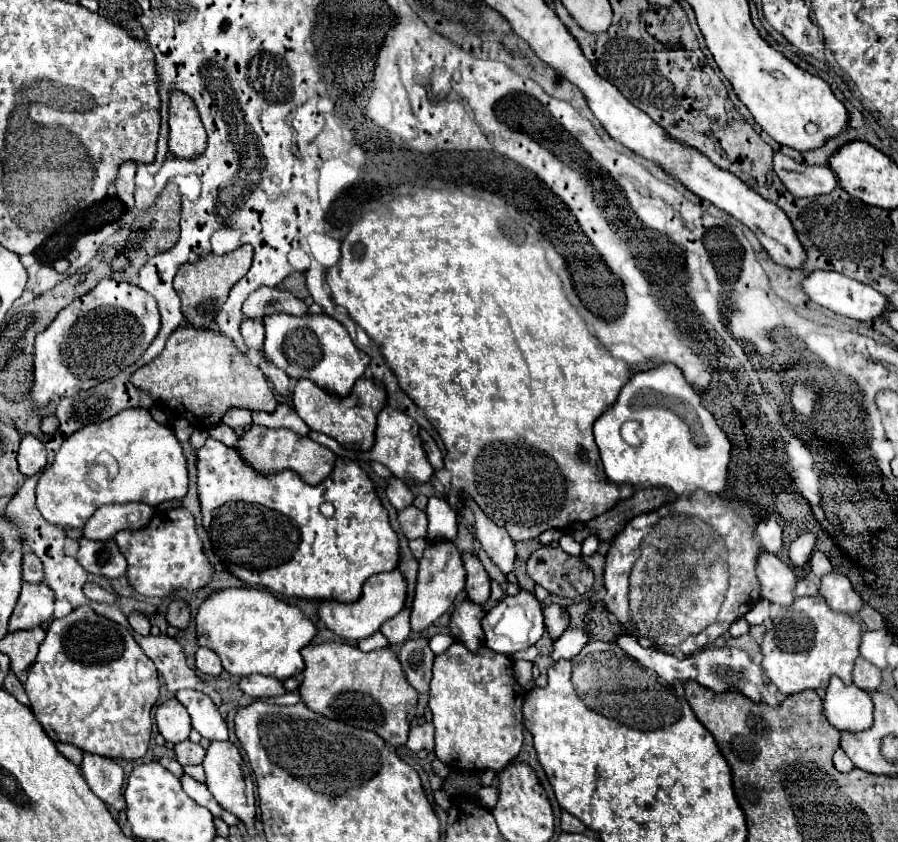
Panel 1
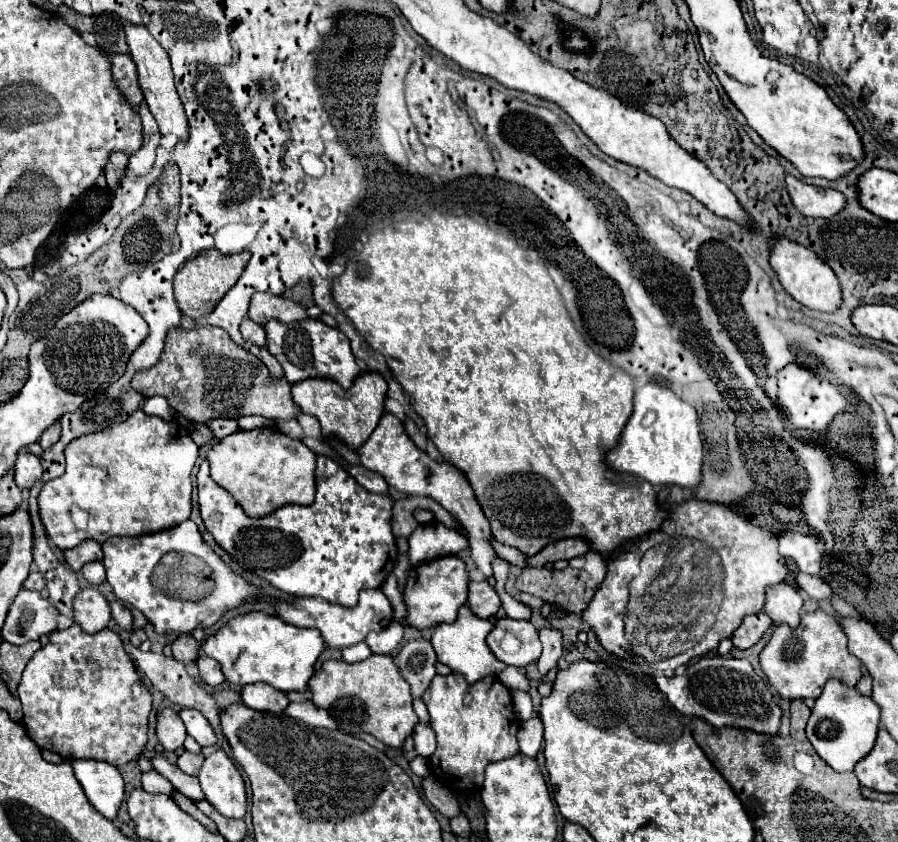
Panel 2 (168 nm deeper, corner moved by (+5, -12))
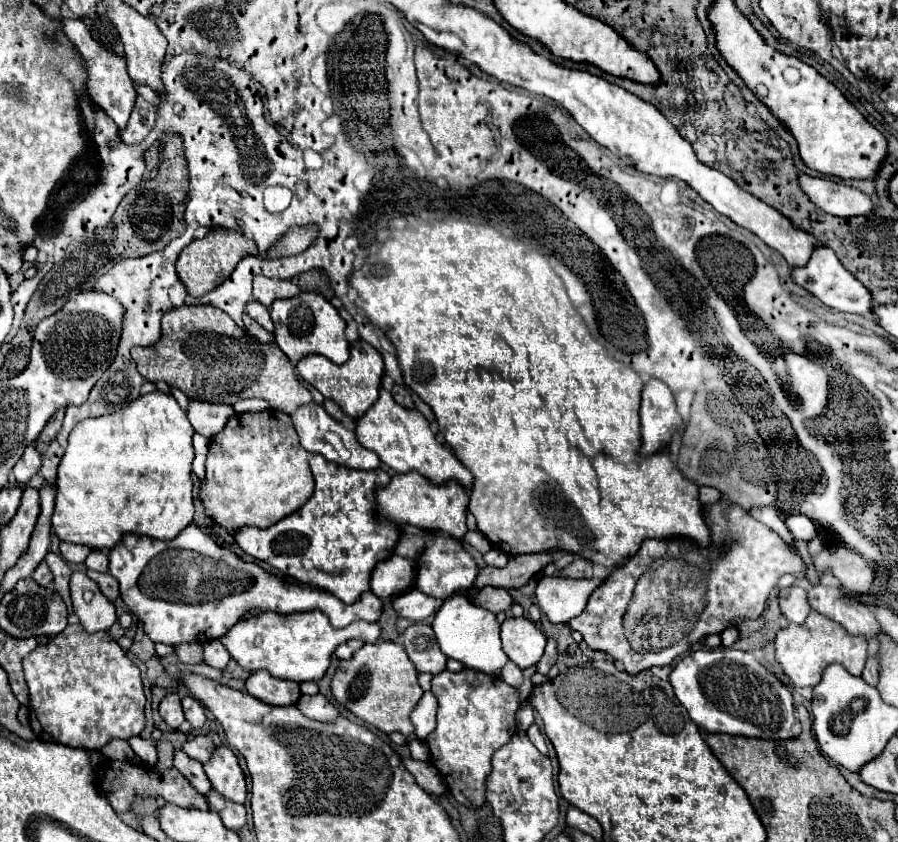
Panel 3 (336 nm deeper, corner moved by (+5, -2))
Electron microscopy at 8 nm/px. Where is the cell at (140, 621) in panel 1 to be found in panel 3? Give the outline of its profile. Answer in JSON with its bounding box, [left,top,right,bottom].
[87,572,119,600]

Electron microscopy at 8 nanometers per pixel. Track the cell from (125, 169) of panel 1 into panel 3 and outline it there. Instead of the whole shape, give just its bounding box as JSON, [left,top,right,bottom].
[95,114,117,146]

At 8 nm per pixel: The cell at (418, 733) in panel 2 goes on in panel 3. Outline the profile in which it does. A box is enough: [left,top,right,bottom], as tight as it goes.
[411,692,437,740]

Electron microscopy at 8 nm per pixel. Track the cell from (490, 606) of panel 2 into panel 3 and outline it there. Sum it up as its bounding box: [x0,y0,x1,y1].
[473,586,513,614]

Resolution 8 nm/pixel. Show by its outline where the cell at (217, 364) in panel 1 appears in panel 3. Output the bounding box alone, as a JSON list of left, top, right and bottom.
[131,308,313,414]

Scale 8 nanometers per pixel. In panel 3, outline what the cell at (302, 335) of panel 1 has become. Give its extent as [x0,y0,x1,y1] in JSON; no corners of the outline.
[269,292,351,368]

